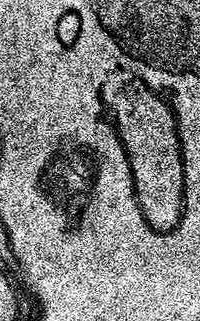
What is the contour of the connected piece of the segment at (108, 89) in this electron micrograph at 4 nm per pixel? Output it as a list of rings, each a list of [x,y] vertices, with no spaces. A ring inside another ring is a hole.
[[[119,63],[113,64],[106,79],[100,81],[100,99],[114,126],[114,132],[120,136],[122,157],[127,172],[132,175],[137,207],[155,233],[169,233],[178,227],[184,214],[184,146],[176,126],[175,112],[161,94],[155,93],[152,86],[145,83],[143,77]]]

